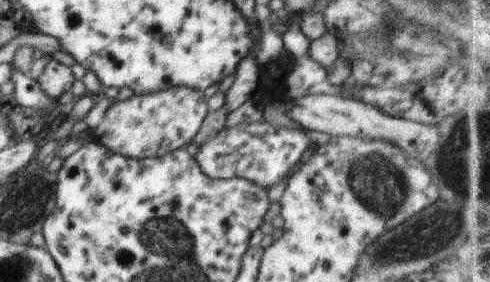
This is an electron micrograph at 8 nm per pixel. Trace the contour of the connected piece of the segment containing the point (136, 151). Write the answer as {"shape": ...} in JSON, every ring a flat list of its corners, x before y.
{"shape":[[184,86,145,96,134,94,134,96,125,101,119,101,118,99,110,101,111,105,106,110,100,125,91,130,91,132,94,140,104,144,111,152,122,154,126,158,157,158,182,148,186,149,204,126,208,113,208,101,204,99,203,93]]}

